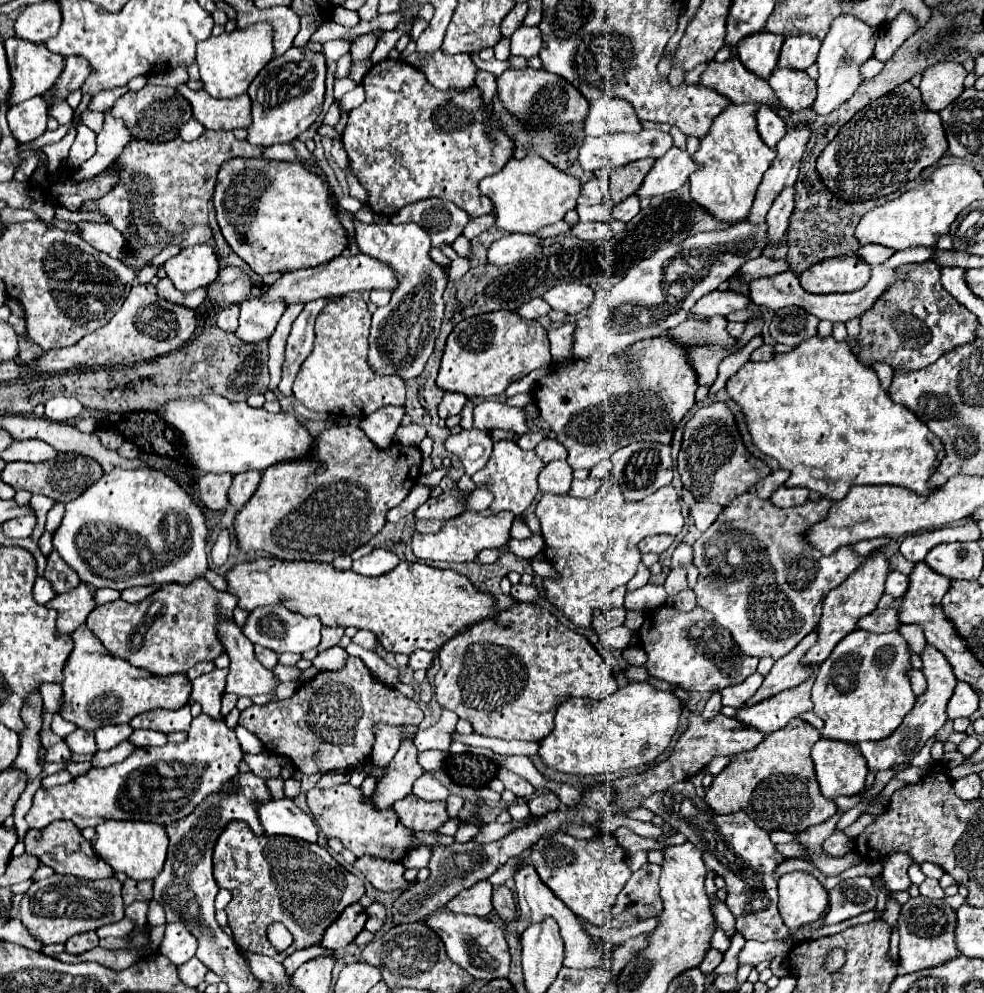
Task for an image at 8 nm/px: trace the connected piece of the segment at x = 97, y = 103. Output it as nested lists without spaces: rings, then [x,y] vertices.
[[[121,87],[121,89],[107,89],[105,93],[97,93],[97,97],[93,97],[91,99],[91,103],[89,103],[89,111],[101,111],[101,113],[105,113],[105,111],[109,111],[113,105],[115,105],[115,101],[121,97],[121,95],[125,95],[127,93],[127,87]]]

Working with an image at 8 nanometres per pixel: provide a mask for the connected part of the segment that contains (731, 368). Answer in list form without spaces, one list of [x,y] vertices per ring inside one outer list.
[[[753,337],[739,353],[733,353],[731,357],[725,357],[723,361],[721,361],[721,367],[719,367],[719,377],[717,377],[717,381],[711,385],[711,389],[709,389],[709,395],[717,395],[717,391],[721,391],[723,387],[725,387],[725,381],[743,365],[743,363],[747,363],[749,361],[749,355],[751,355],[751,351],[753,349],[757,349],[757,347],[761,347],[763,345],[763,337]]]

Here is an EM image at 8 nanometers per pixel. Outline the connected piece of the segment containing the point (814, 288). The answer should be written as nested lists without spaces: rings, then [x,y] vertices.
[[[833,257],[805,269],[799,279],[809,293],[849,293],[861,289],[869,279],[871,267],[859,257]]]

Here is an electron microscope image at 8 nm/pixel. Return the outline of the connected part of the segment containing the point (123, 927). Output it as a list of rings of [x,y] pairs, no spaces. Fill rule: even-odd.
[[[123,917],[121,921],[117,921],[117,923],[113,923],[113,925],[105,925],[105,927],[101,927],[101,929],[97,929],[97,935],[103,939],[103,937],[127,937],[131,931],[133,931],[133,923],[127,919],[127,917]]]

